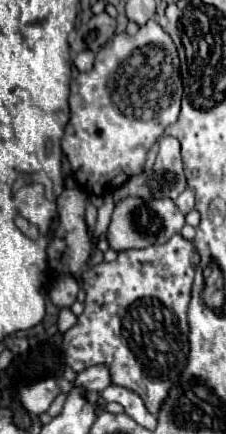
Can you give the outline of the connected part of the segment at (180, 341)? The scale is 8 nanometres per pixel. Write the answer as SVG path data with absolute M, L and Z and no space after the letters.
M173 234L171 240L167 240L165 244L153 244L153 246L141 248L141 250L119 252L115 262L103 262L103 264L91 266L89 272L83 276L83 290L87 294L85 310L77 318L77 324L73 328L69 328L65 332L65 336L63 336L63 352L65 352L67 364L75 372L81 372L83 368L97 366L97 364L107 366L111 370L111 384L123 386L123 388L127 388L131 392L137 392L141 396L141 400L145 402L147 410L151 414L157 414L159 406L163 406L163 402L167 400L167 390L171 390L171 386L175 386L175 382L179 380L179 374L183 372L183 366L187 366L187 350L189 350L189 342L187 342L187 330L189 330L189 326L187 326L187 306L191 302L191 286L193 286L193 276L195 276L195 268L197 266L199 266L199 252L195 250L195 244L191 240L185 240L181 234Z

